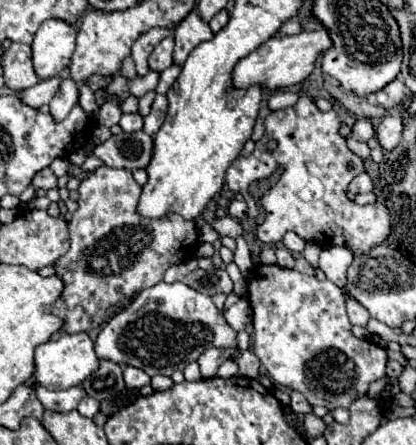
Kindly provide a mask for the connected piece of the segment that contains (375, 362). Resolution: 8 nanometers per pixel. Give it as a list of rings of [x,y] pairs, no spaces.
[[[257,265],[247,279],[249,303],[253,311],[253,353],[267,367],[269,377],[293,391],[301,391],[307,397],[323,399],[333,409],[349,407],[355,399],[367,393],[369,383],[385,377],[387,353],[373,341],[357,339],[351,333],[351,321],[345,309],[345,293],[331,281],[319,281],[317,277],[299,273],[295,269],[285,269],[279,265]]]

